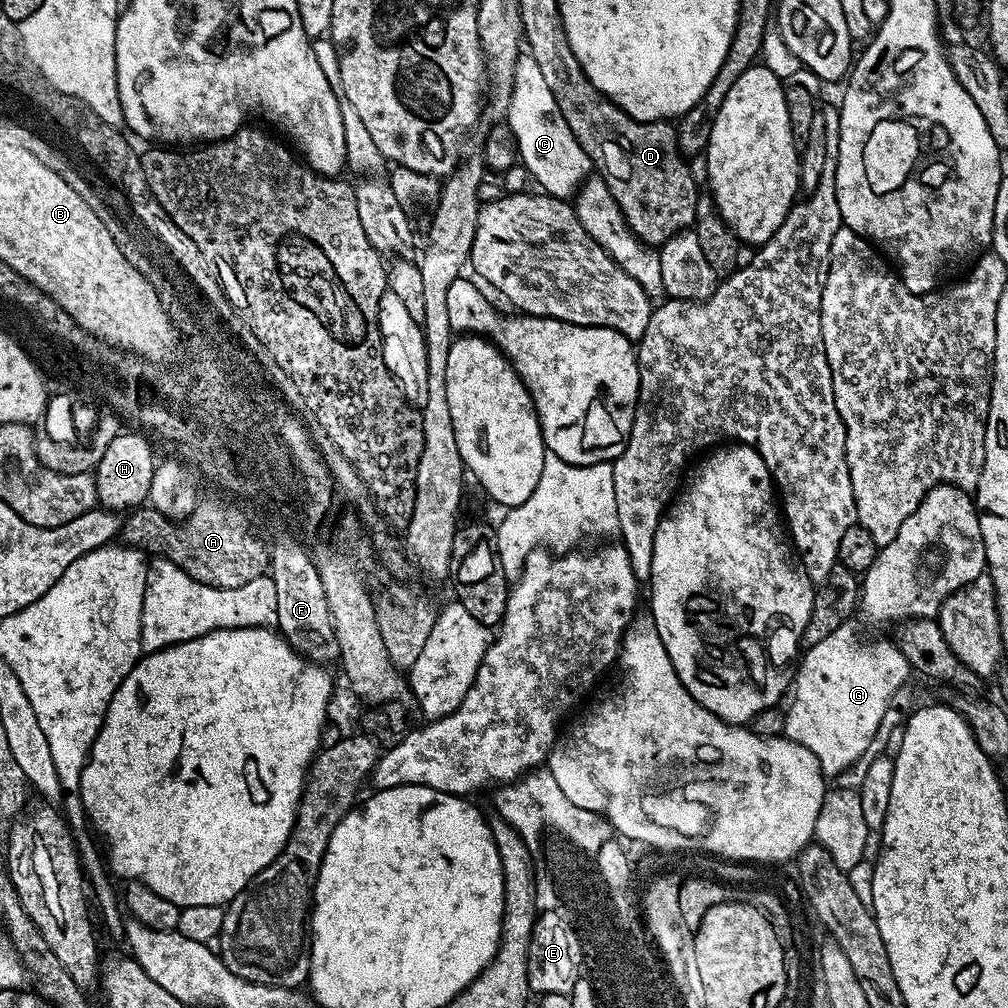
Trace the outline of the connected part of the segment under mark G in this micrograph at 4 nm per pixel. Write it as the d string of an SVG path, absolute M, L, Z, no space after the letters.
M855 623L838 626L834 634L822 638L814 647L807 649L799 661L800 669L794 672L794 691L791 693L792 705L787 705L784 718L783 735L791 743L801 744L818 758L825 777L832 778L844 772L868 747L888 712L892 695L908 680L910 669L906 654L891 641L880 642L876 648L860 640L860 632Z

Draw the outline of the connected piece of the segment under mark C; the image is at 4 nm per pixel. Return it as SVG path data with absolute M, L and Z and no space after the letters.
M540 84L529 92L513 91L507 97L507 127L512 130L516 139L516 151L519 163L541 184L543 191L550 196L572 198L580 188L580 183L593 171L592 159L582 150L578 138L574 138L574 130L566 126L566 118L562 118L562 110L558 110L558 102L554 102L554 94L550 94L550 86Z

